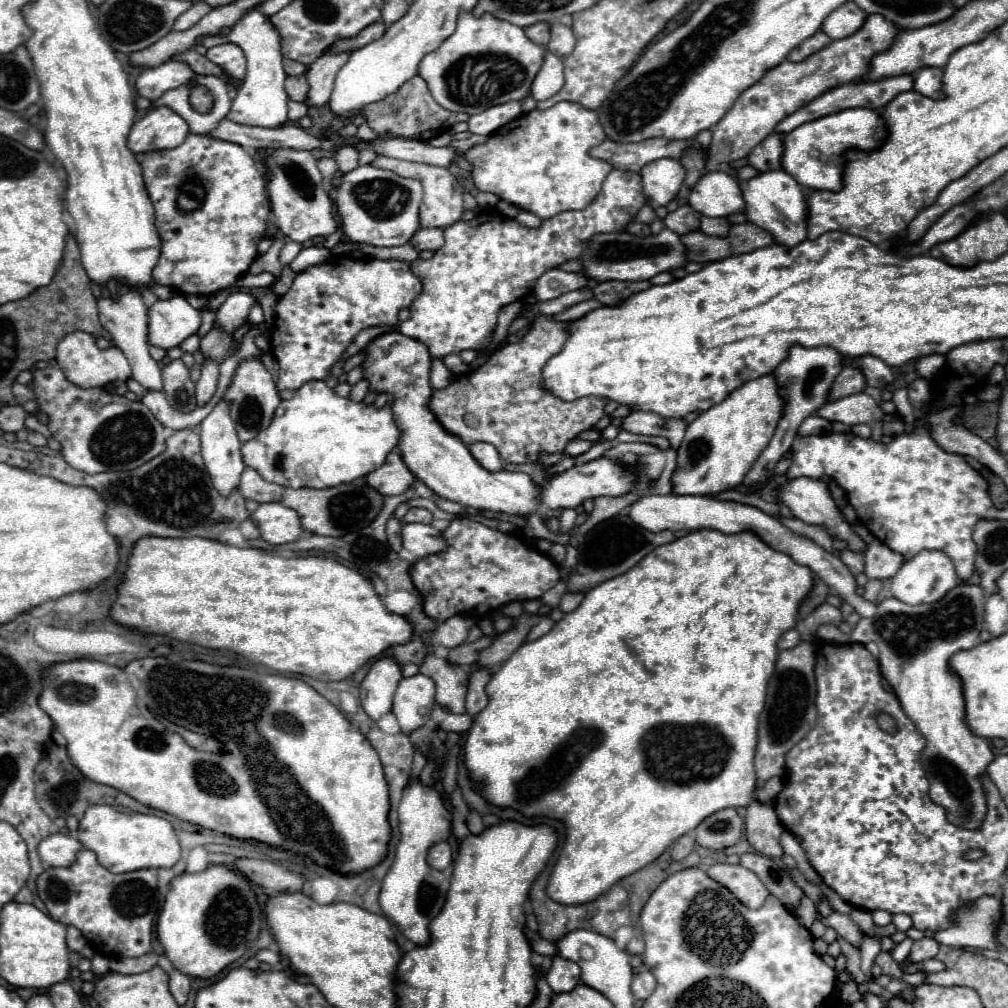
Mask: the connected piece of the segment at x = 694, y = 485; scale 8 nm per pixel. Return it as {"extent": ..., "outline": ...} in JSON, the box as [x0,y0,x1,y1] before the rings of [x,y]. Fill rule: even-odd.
{"extent":[671,374,783,496],"outline":[[[767,374],[743,384],[721,404],[701,412],[701,416],[687,426],[685,438],[677,450],[677,468],[671,474],[671,492],[677,496],[715,496],[719,492],[737,488],[759,454],[767,448],[777,428],[781,410],[783,398],[779,396],[777,382],[771,374]]]}

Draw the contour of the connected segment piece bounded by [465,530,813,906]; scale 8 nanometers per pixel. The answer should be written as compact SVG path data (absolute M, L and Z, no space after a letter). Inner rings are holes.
M697 530L677 538L663 548L647 554L633 570L601 582L591 588L577 610L565 614L545 636L525 642L485 686L489 704L473 718L465 736L465 768L475 792L499 806L513 808L525 818L547 816L565 824L565 844L547 882L547 896L559 904L585 904L605 894L621 878L641 870L659 858L679 836L697 828L707 816L723 808L747 808L753 802L755 788L755 746L757 720L765 706L767 682L775 670L777 640L797 622L797 608L813 586L811 570L797 566L787 554L781 554L761 542L753 532L721 534L717 530Z

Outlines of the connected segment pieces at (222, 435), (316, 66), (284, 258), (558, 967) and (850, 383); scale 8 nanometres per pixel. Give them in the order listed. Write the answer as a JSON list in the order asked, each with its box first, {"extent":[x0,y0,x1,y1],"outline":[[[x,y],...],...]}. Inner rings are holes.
[{"extent":[199,400,245,496],"outline":[[[219,400],[217,406],[211,410],[211,414],[201,422],[199,436],[201,436],[201,454],[205,460],[205,468],[213,480],[213,486],[223,496],[231,494],[237,488],[237,482],[241,478],[241,470],[245,468],[245,464],[241,458],[241,442],[237,438],[235,424],[229,416],[229,402],[227,400]]]},{"extent":[307,52,351,106],"outline":[[[325,52],[321,58],[317,58],[309,72],[307,72],[307,82],[311,86],[309,92],[309,106],[323,106],[329,100],[329,94],[333,90],[335,76],[339,68],[349,60],[351,52],[339,52],[339,54],[329,54]]]},{"extent":[279,240,301,266],"outline":[[[287,240],[285,242],[285,246],[283,246],[283,250],[281,250],[281,254],[279,254],[279,260],[281,260],[281,264],[285,266],[285,264],[289,264],[299,252],[301,252],[301,244],[299,242],[293,242],[293,240]]]},{"extent":[547,956,581,994],"outline":[[[555,956],[547,972],[547,984],[551,986],[551,990],[557,994],[571,992],[579,982],[581,982],[581,968],[567,958]]]},{"extent":[829,366,867,400],"outline":[[[843,366],[841,374],[837,376],[837,380],[835,380],[833,388],[831,388],[829,400],[837,400],[837,398],[843,398],[843,396],[863,392],[865,386],[867,386],[867,382],[865,382],[865,376],[863,376],[863,372],[859,368]]]}]

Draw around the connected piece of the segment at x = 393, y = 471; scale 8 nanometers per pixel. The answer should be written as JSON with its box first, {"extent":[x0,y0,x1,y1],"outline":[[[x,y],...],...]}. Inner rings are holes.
{"extent":[367,452,417,496],"outline":[[[391,452],[385,464],[367,476],[369,486],[373,486],[375,490],[381,490],[383,496],[403,494],[415,484],[415,480],[417,478],[413,476],[413,472],[409,472],[399,452]]]}

